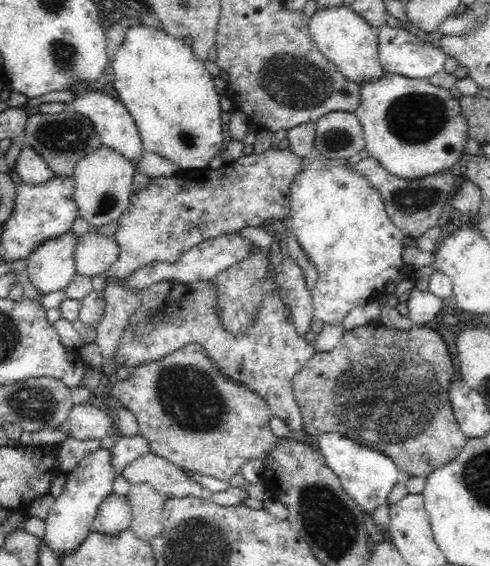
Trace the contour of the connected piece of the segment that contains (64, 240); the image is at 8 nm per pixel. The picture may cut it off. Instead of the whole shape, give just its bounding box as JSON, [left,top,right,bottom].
[25,230,77,295]

